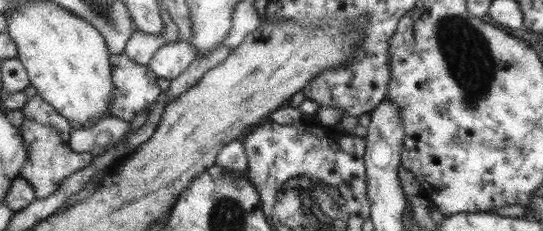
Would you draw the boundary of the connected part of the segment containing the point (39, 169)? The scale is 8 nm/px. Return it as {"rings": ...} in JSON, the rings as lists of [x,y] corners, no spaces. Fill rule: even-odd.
{"rings":[[[23,120],[19,128],[19,135],[25,145],[26,159],[21,165],[18,176],[26,180],[26,183],[33,189],[36,199],[47,198],[49,194],[55,192],[61,184],[61,180],[91,163],[93,154],[87,151],[82,153],[73,152],[67,144],[60,141],[60,136],[51,127]]]}

